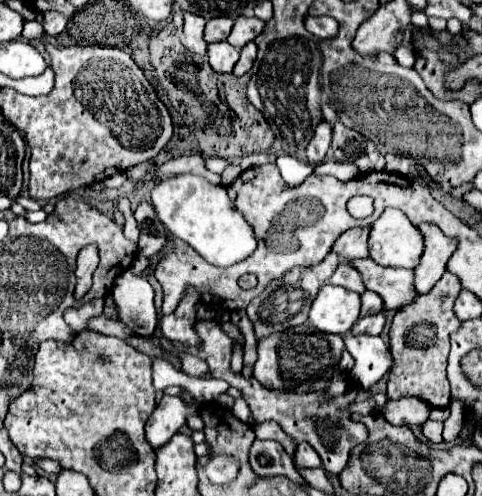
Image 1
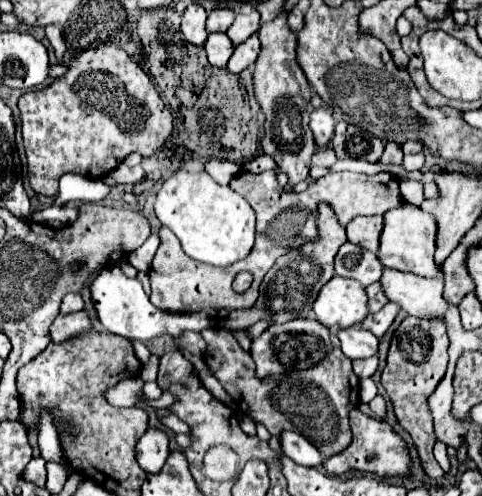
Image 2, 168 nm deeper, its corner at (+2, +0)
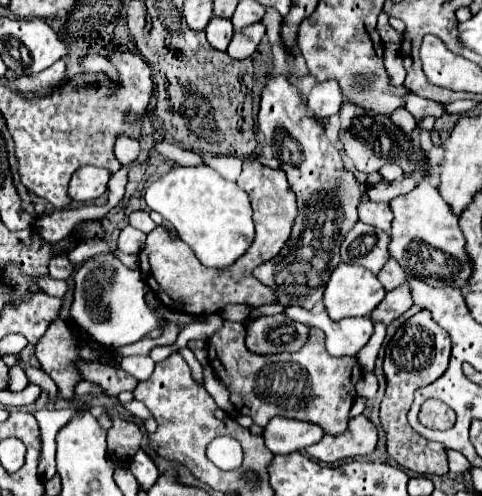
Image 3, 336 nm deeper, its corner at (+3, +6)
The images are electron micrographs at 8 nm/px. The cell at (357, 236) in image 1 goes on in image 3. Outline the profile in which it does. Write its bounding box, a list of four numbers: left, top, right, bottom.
[359,201,393,231]

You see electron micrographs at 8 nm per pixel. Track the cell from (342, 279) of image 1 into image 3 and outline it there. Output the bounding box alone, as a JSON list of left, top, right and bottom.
[341,223,389,273]

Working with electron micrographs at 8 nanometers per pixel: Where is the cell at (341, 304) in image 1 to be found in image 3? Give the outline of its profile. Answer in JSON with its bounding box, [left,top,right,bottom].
[325,263,385,319]

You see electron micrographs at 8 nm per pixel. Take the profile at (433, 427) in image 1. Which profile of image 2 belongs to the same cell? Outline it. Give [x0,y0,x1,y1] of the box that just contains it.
[434,441,450,473]

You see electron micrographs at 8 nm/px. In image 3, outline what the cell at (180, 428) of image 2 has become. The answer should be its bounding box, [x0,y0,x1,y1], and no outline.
[123,399,151,419]

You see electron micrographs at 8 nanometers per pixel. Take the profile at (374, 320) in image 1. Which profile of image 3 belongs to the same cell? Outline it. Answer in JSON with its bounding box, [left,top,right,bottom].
[371,283,413,325]

